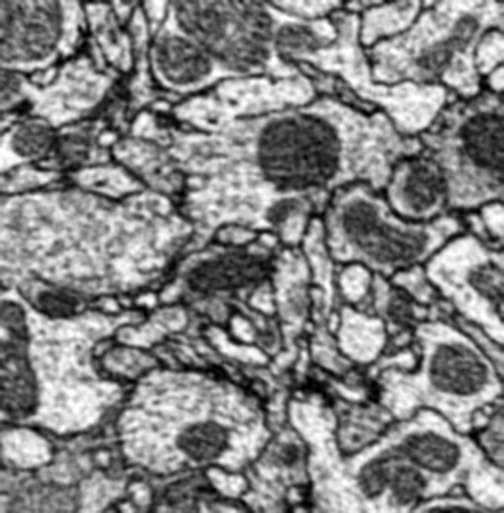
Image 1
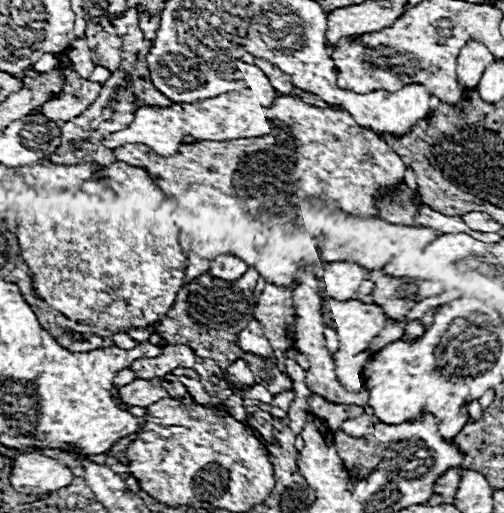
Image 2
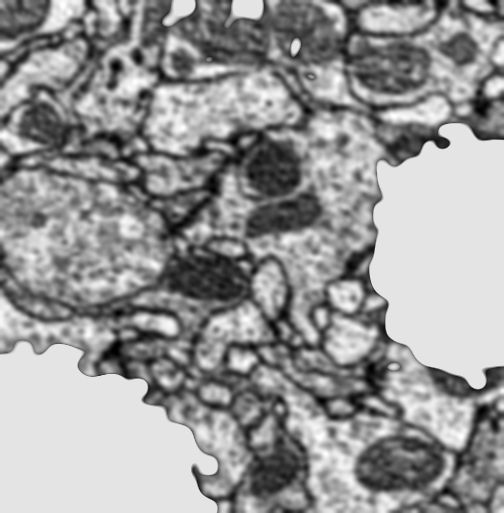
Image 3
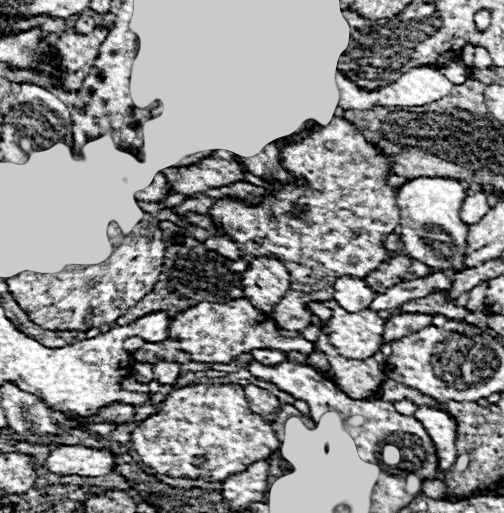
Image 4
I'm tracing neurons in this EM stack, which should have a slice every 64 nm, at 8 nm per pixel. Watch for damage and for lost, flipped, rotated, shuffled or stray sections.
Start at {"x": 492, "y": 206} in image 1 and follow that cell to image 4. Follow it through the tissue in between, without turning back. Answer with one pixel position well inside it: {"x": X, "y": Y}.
{"x": 476, "y": 206}

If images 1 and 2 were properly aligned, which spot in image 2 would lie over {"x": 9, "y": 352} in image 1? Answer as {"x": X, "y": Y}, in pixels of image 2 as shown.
{"x": 26, "y": 384}

